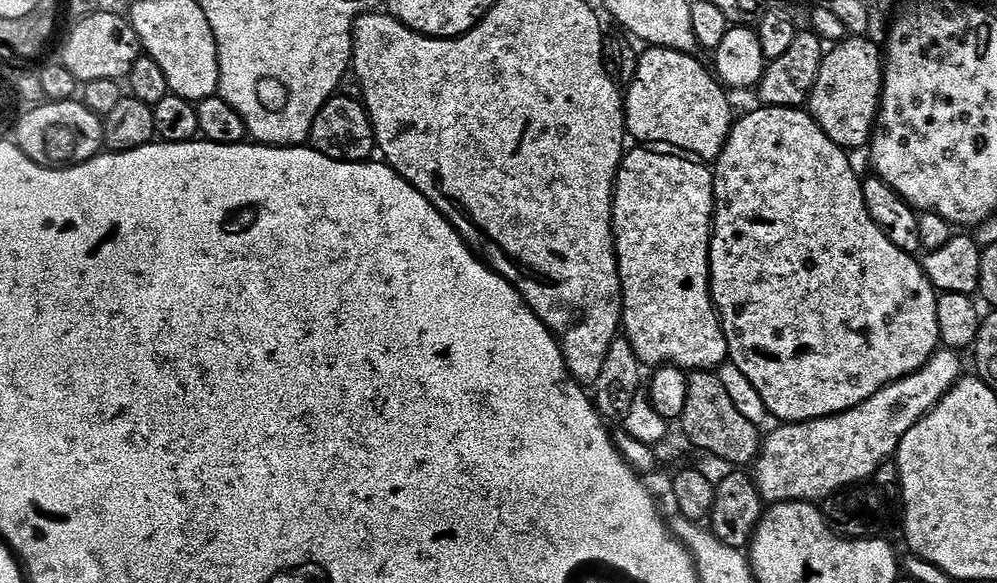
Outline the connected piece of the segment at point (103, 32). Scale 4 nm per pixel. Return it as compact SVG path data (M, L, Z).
M101 10L93 16L86 16L75 21L72 33L64 44L64 56L62 62L70 74L78 82L97 80L98 78L110 78L123 81L132 73L134 62L140 59L142 49L140 39L131 23L112 12Z

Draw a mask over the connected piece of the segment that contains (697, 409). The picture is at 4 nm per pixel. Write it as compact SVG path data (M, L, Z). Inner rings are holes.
M696 370L688 376L685 409L678 419L682 432L688 436L693 449L706 452L709 457L728 460L733 466L748 466L760 454L762 432L734 406L722 378L712 370Z

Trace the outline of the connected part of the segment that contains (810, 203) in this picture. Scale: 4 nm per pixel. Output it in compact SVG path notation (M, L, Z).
M756 106L753 112L748 112L744 117L737 119L732 125L732 131L728 133L728 141L724 144L724 149L714 161L714 179L716 181L716 211L712 221L712 248L708 252L708 271L710 273L710 283L712 285L712 302L716 306L716 311L720 314L720 324L724 327L724 337L728 343L728 360L740 370L742 374L753 384L754 390L761 395L761 400L765 404L767 411L773 416L777 416L780 422L799 422L802 420L821 420L823 416L837 416L839 412L850 410L862 402L866 402L878 390L882 390L887 384L893 384L911 372L920 371L920 367L927 362L930 357L941 347L940 331L938 330L938 306L936 305L938 293L928 281L928 275L924 272L924 265L911 252L898 250L890 238L886 238L884 231L870 218L866 210L864 201L864 186L861 177L856 177L856 172L852 169L852 164L848 161L849 153L840 148L832 139L827 136L822 129L816 125L816 119L807 111L799 108L770 108L767 106Z

